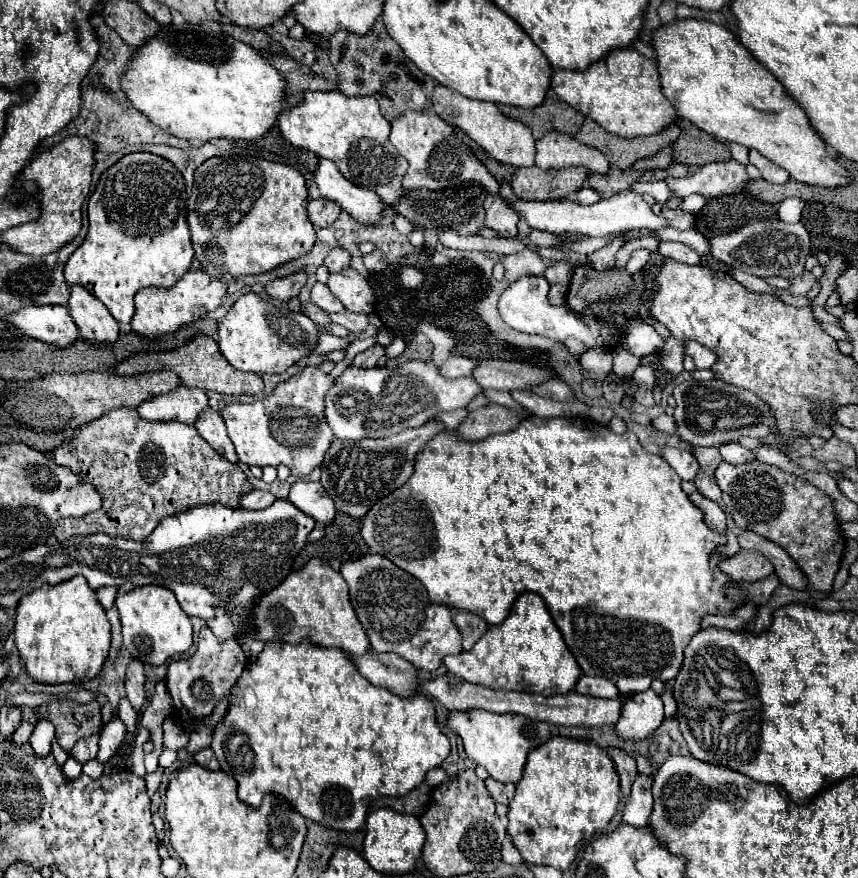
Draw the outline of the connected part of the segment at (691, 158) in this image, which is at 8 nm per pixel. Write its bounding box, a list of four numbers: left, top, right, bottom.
[672,125,730,165]

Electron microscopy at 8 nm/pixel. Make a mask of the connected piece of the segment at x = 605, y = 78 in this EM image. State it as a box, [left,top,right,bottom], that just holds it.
[550,49,676,135]

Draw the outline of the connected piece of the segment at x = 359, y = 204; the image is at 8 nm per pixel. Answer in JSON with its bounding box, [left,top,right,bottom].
[314,157,384,225]

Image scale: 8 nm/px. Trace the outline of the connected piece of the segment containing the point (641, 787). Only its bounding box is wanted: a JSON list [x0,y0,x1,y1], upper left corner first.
[622,773,654,827]

